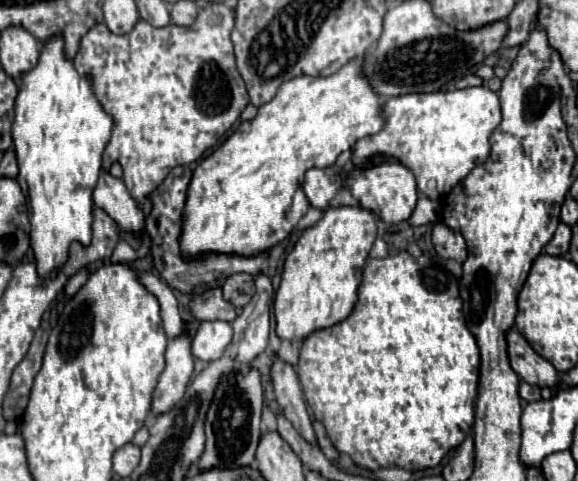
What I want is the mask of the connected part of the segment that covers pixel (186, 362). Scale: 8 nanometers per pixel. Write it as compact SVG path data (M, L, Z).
M183 329L181 335L169 339L165 361L167 365L153 393L153 413L157 415L165 413L165 409L171 409L183 397L191 381L193 353L191 353L191 335L187 329Z

